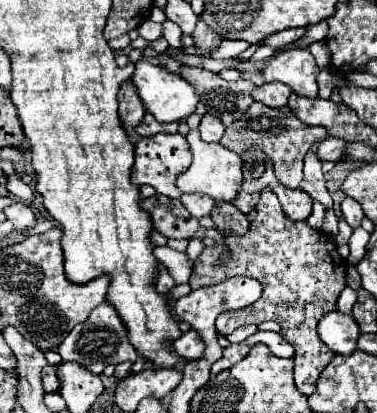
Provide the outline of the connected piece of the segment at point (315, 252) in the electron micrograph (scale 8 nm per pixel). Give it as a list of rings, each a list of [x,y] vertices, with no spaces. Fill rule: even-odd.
[[[264,190],[256,206],[248,234],[228,236],[226,246],[232,252],[232,258],[226,264],[220,262],[220,244],[202,250],[202,254],[194,262],[194,270],[188,282],[190,288],[194,290],[220,284],[224,278],[232,276],[250,276],[262,282],[262,298],[248,308],[222,312],[216,320],[216,328],[220,334],[232,334],[236,328],[244,324],[258,326],[264,320],[278,322],[282,326],[282,338],[294,348],[296,386],[298,390],[302,390],[302,394],[310,396],[316,388],[316,378],[320,370],[324,370],[324,366],[330,362],[330,356],[334,354],[328,346],[324,346],[324,342],[320,342],[316,324],[324,314],[336,310],[336,300],[340,292],[346,288],[346,266],[336,252],[334,240],[322,230],[314,230],[306,222],[292,222],[282,212],[276,194]]]

